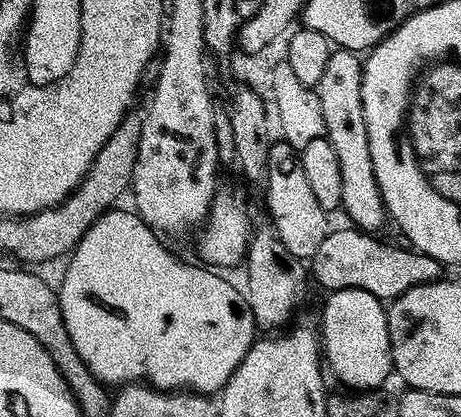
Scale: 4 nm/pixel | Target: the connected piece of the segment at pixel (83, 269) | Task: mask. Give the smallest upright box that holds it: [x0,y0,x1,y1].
[58,209,258,396]

